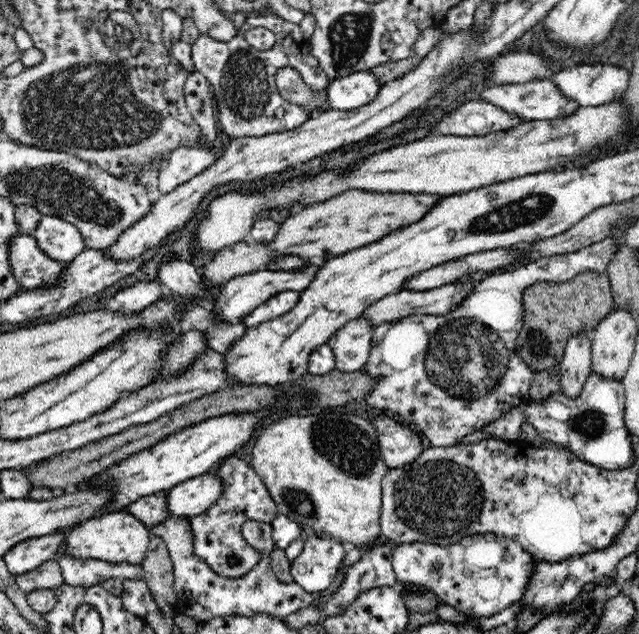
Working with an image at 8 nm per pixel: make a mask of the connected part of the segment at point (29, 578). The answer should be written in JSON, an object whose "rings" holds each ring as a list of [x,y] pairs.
{"rings":[[[52,559],[32,571],[16,575],[16,583],[22,591],[30,593],[39,589],[56,589],[64,584],[64,578],[57,560]]]}

